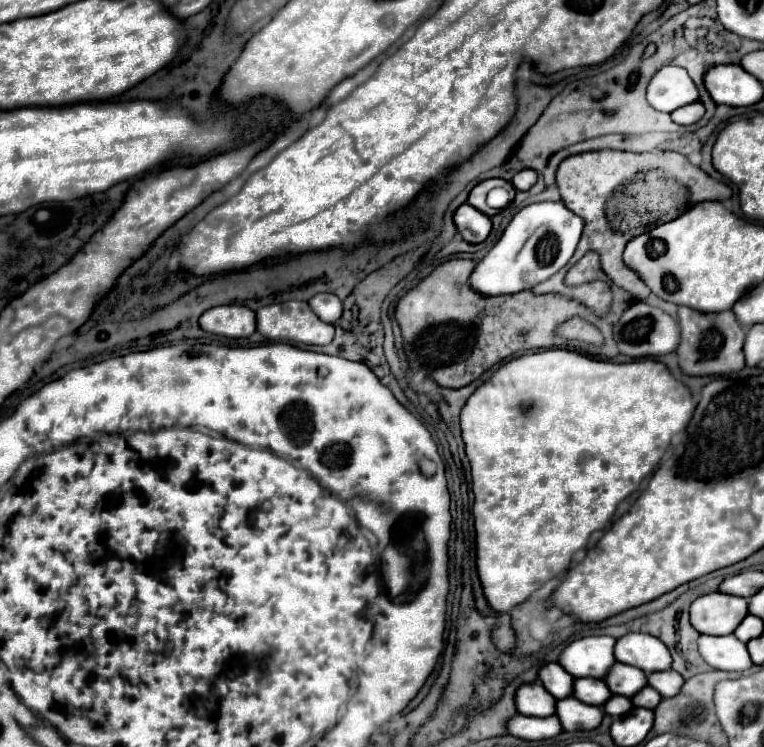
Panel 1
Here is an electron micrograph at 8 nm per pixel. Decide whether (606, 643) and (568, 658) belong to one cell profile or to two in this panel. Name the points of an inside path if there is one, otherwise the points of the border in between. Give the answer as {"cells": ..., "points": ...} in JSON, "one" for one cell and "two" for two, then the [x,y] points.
{"cells":"one","points":[[584,658]]}

